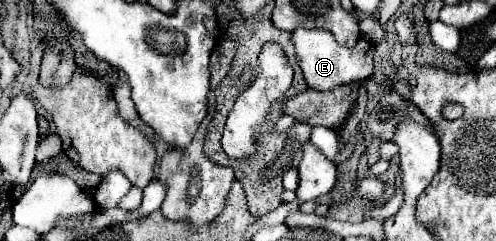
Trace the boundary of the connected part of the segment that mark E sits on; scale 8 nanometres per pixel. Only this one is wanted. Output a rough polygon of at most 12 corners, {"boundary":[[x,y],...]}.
{"boundary":[[296,28],[292,44],[310,88],[364,82],[374,48],[326,30]]}

